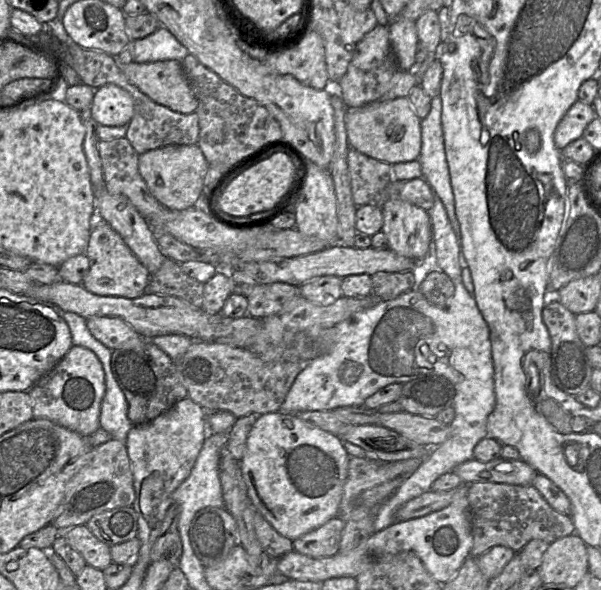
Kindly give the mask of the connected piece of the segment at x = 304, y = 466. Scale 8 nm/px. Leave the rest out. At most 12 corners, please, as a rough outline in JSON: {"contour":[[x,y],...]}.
{"contour":[[293,414],[257,417],[251,504],[294,541],[337,517],[349,458]]}

